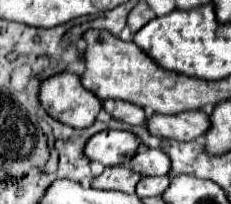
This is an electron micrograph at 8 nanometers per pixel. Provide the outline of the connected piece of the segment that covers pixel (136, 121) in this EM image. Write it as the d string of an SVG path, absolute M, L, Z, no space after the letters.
M108 99L104 101L104 109L114 117L120 119L128 125L144 125L146 123L146 111L134 103L118 101L118 99Z

